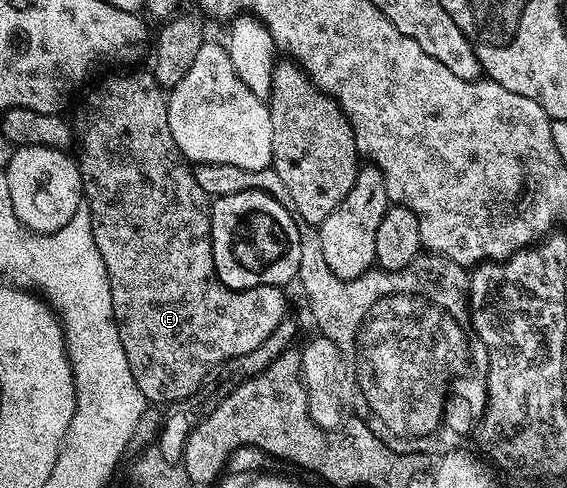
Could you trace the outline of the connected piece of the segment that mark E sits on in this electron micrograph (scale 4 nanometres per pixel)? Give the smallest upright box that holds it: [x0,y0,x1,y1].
[74,69,290,405]

